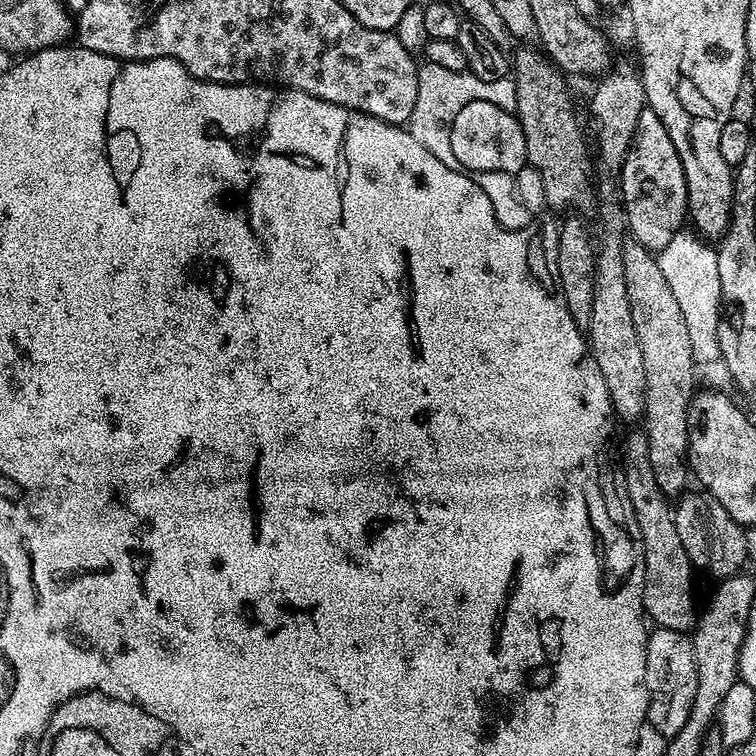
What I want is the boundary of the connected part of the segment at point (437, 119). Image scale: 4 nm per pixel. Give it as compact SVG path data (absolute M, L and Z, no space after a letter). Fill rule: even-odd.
M421 63L418 68L418 102L414 102L414 114L410 121L412 136L418 138L422 146L440 144L440 148L451 148L451 134L446 134L444 130L451 130L455 115L462 110L462 106L475 100L485 100L509 110L515 109L516 85L508 78L479 80L467 71L442 70L442 66Z

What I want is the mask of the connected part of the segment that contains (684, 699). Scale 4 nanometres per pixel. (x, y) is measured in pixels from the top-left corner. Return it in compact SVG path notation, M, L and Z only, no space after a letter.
M659 626L649 631L644 685L648 691L646 720L650 728L652 724L653 730L661 732L664 738L676 736L678 730L686 726L686 718L690 718L690 710L694 706L694 694L698 686L694 650L691 639L685 633Z

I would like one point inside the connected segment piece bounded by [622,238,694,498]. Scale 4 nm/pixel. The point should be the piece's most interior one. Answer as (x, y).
(662, 333)

